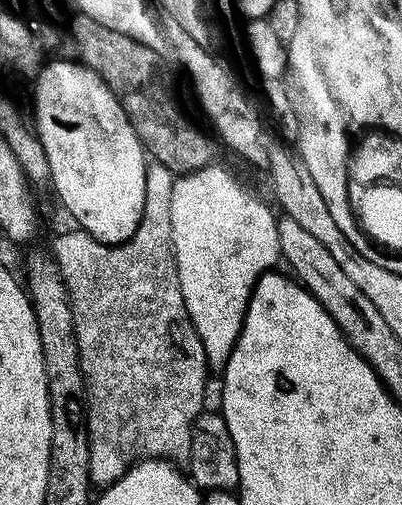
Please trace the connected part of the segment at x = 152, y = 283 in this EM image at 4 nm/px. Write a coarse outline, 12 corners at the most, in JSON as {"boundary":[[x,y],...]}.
{"boundary":[[146,167],[125,242],[59,235],[89,479],[188,463],[209,365]]}

